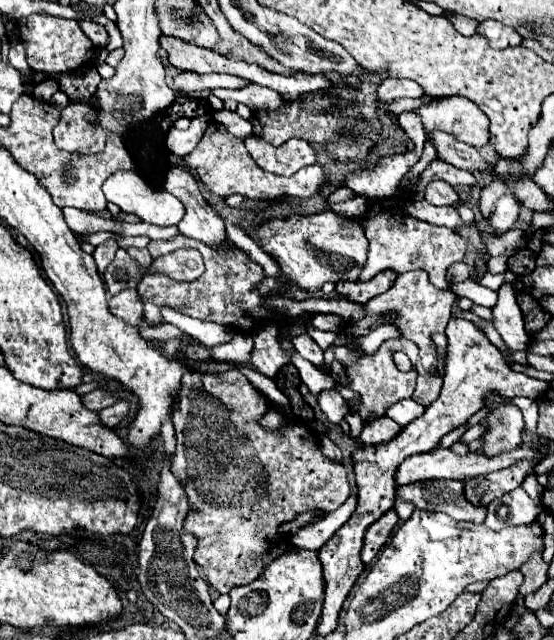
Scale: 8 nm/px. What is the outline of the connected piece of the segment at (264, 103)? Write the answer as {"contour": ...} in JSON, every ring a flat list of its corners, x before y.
{"contour":[[249,84,249,86,239,88,239,90,217,88,217,90,213,90,213,94,217,98,221,98,221,100,231,98,235,102,243,102,253,112,259,112,259,110,275,110,281,104,287,104,287,100,279,92,275,92,273,88,267,88,267,86,259,86,259,84]]}

